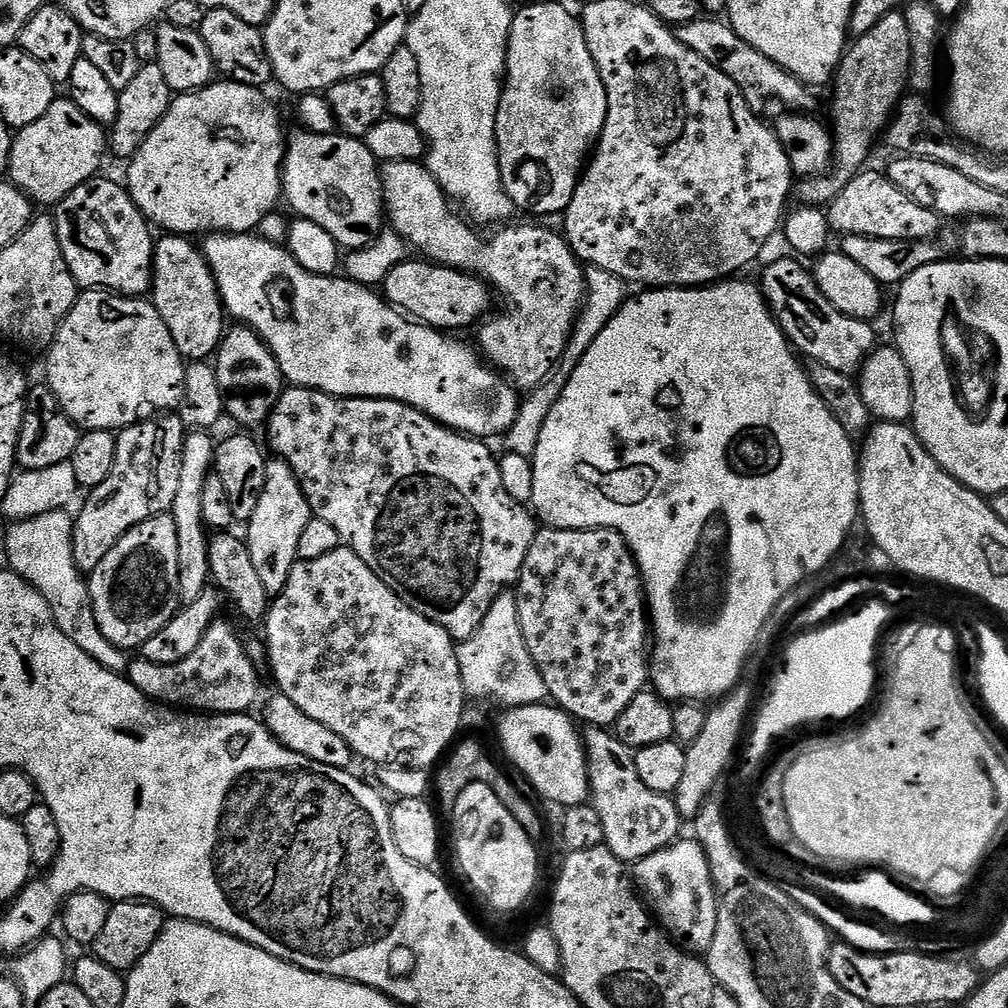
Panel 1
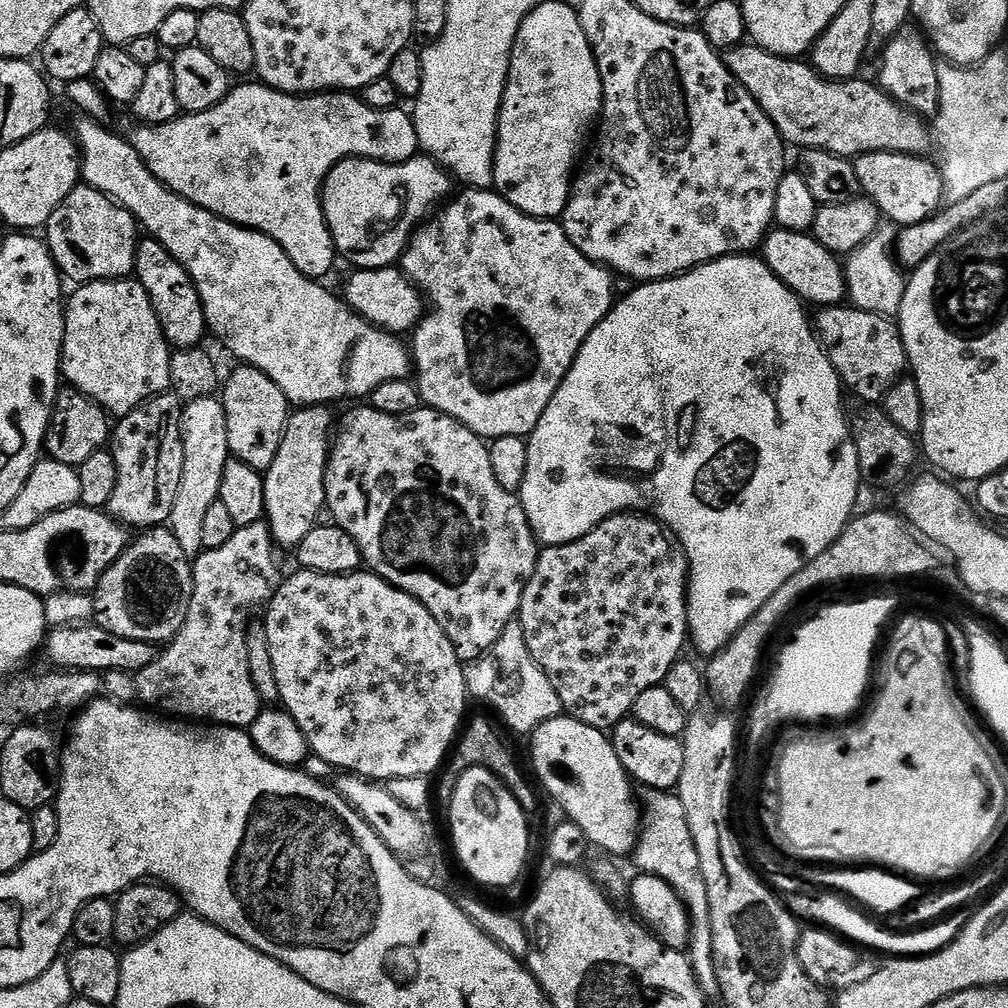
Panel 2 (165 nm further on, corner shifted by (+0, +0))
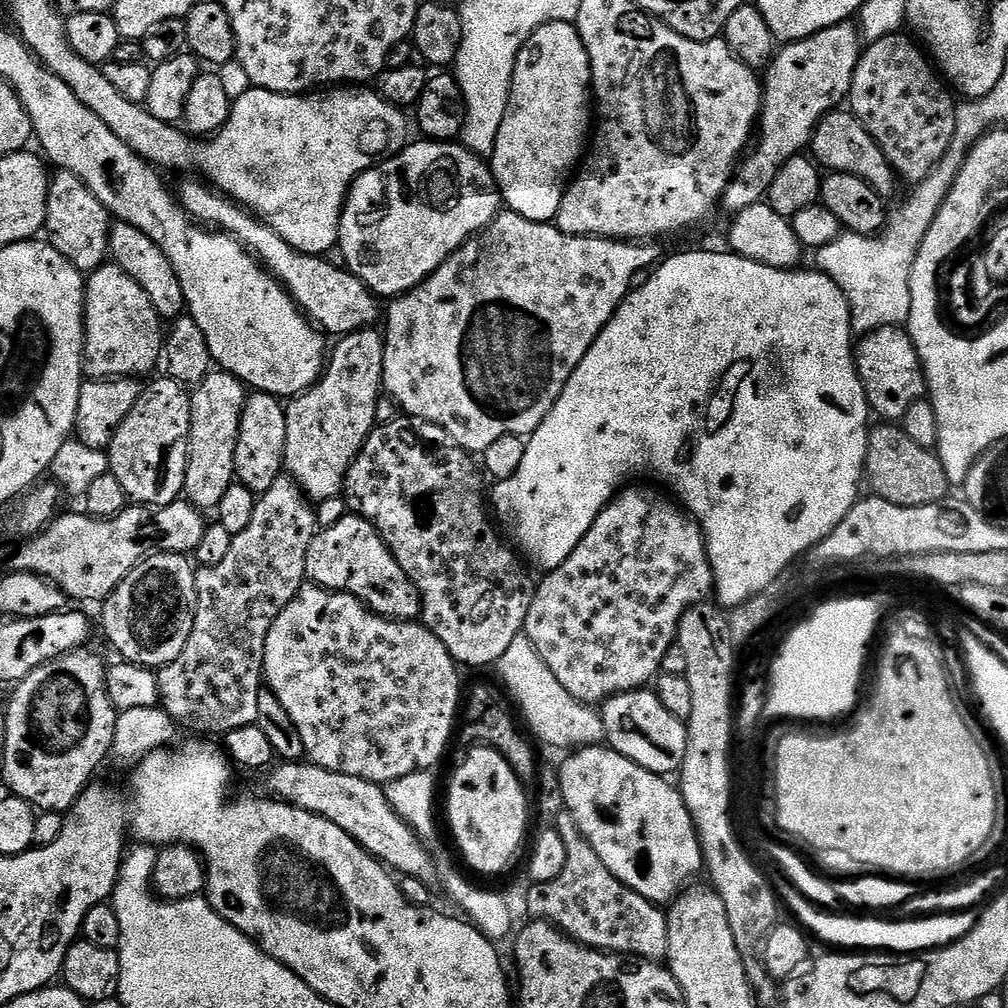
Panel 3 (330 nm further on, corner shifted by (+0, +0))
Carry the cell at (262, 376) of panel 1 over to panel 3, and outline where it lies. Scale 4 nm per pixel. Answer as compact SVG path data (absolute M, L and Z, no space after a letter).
M253 391L245 399L242 422L238 432L238 446L234 450L235 479L257 494L270 490L285 471L286 408L281 397Z

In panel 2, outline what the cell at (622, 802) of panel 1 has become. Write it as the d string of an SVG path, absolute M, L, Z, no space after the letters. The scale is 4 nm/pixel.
M663 788L643 789L642 827L640 837L636 839L635 856L641 873L665 880L688 908L688 917L692 923L686 949L688 961L692 963L696 981L704 991L705 997L719 997L718 970L714 966L714 934L710 920L710 894L706 894L706 878L702 878L702 862L698 862L698 846L694 846L694 834L690 834L686 806L682 806L680 797L675 791Z

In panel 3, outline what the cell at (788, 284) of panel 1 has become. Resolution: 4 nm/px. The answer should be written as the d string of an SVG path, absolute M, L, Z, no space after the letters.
M886 326L859 337L854 348L856 369L866 390L869 409L884 422L903 421L906 410L914 402L925 399L924 368L920 365L918 350L903 327Z

